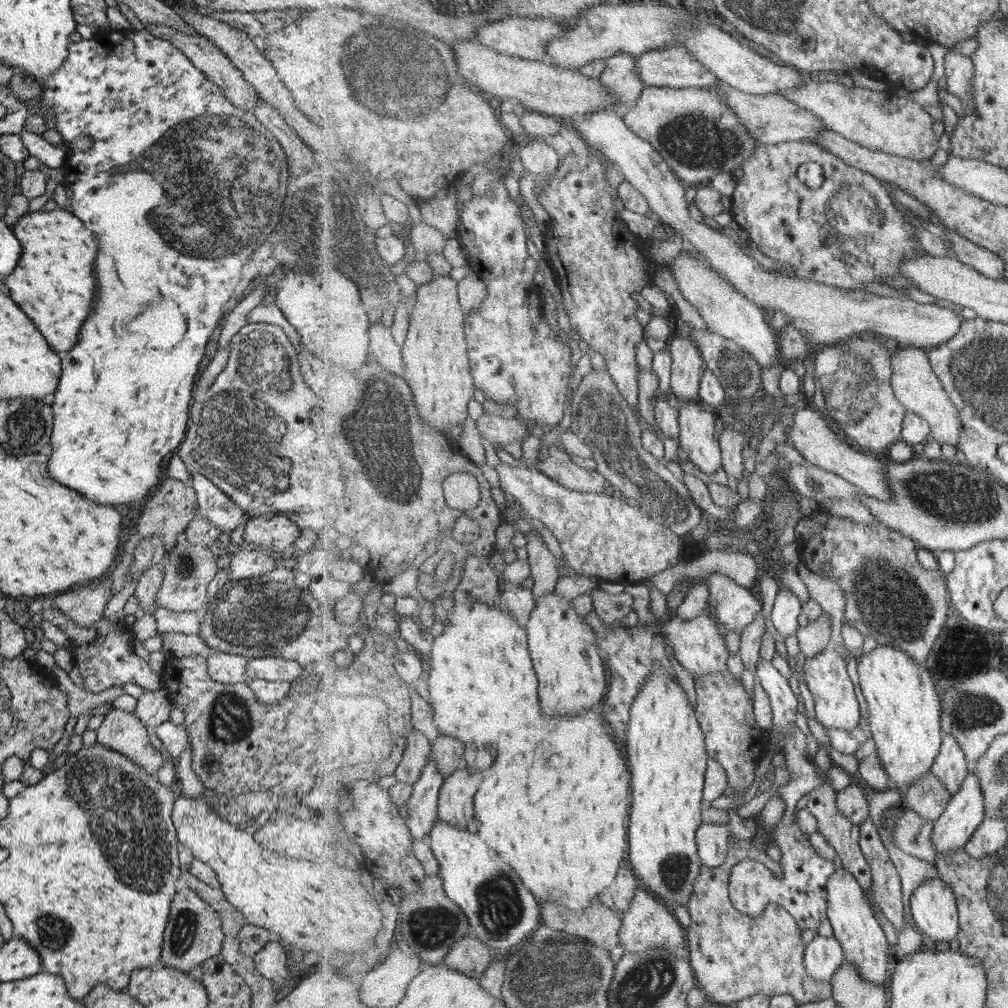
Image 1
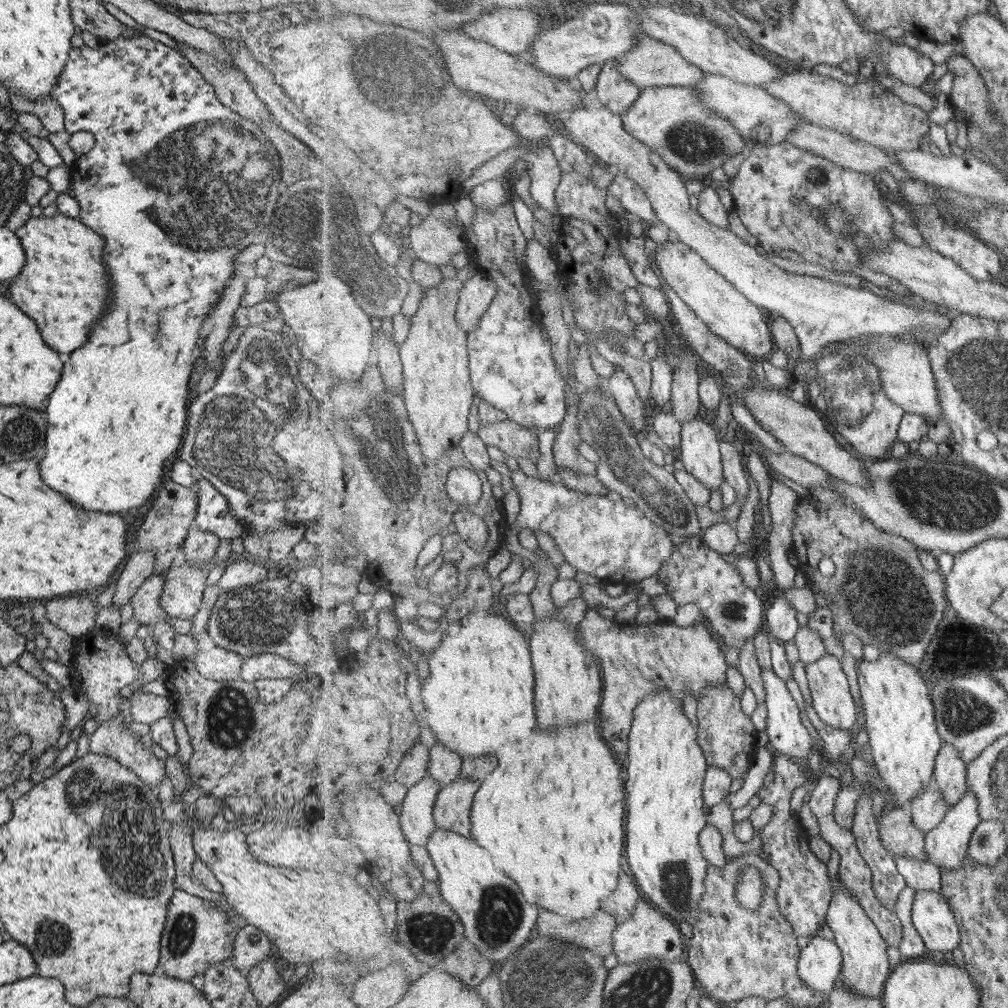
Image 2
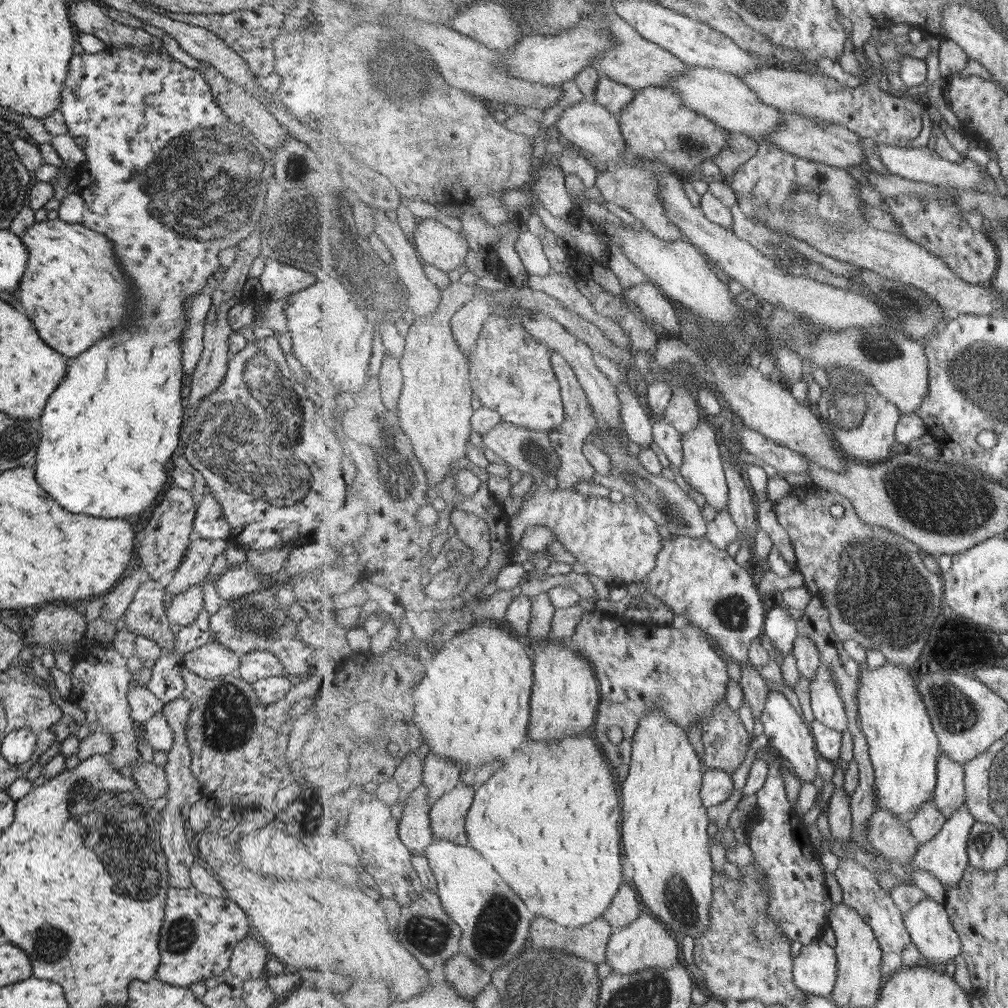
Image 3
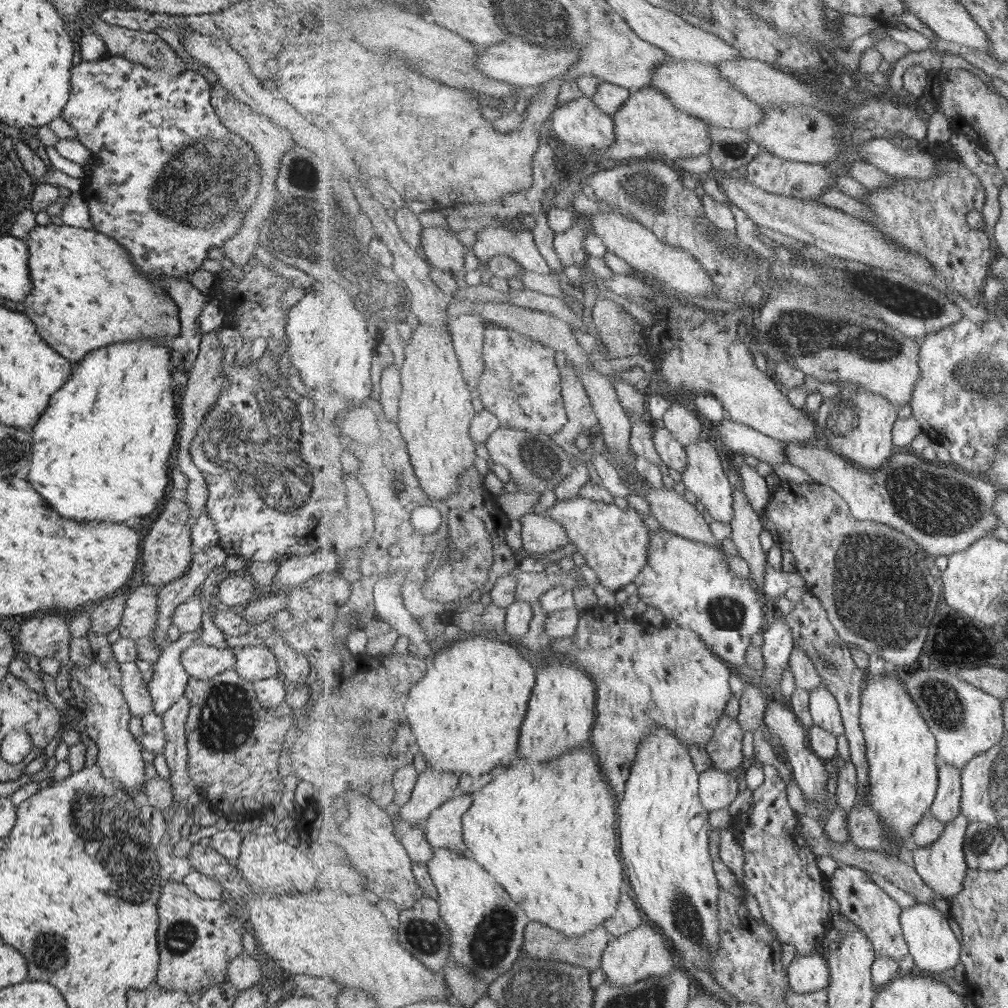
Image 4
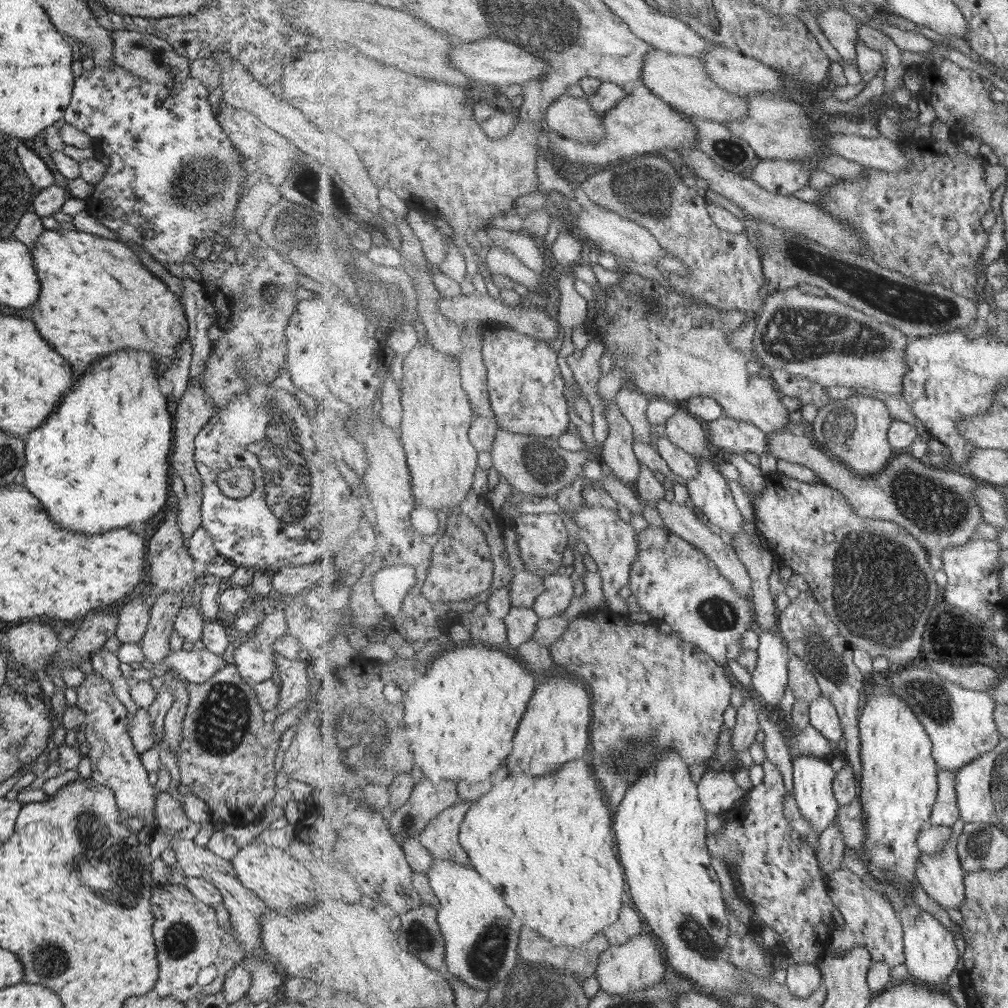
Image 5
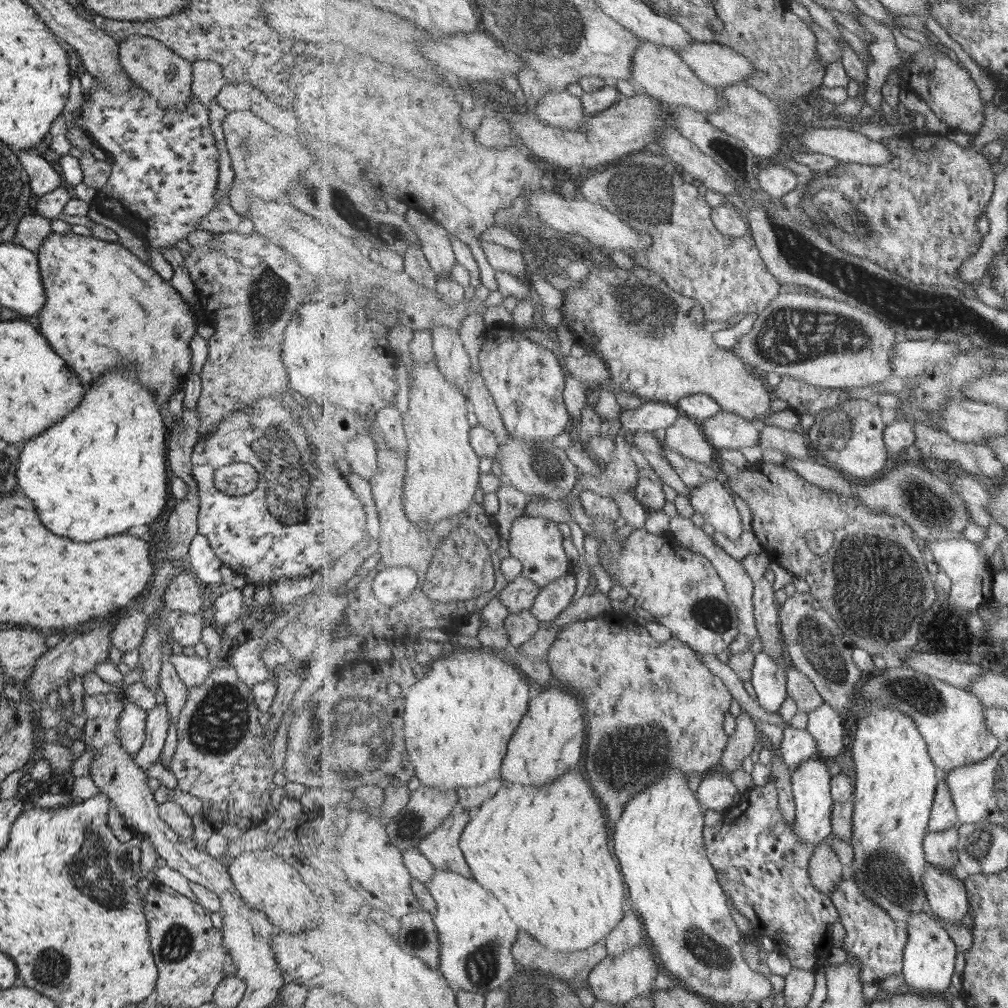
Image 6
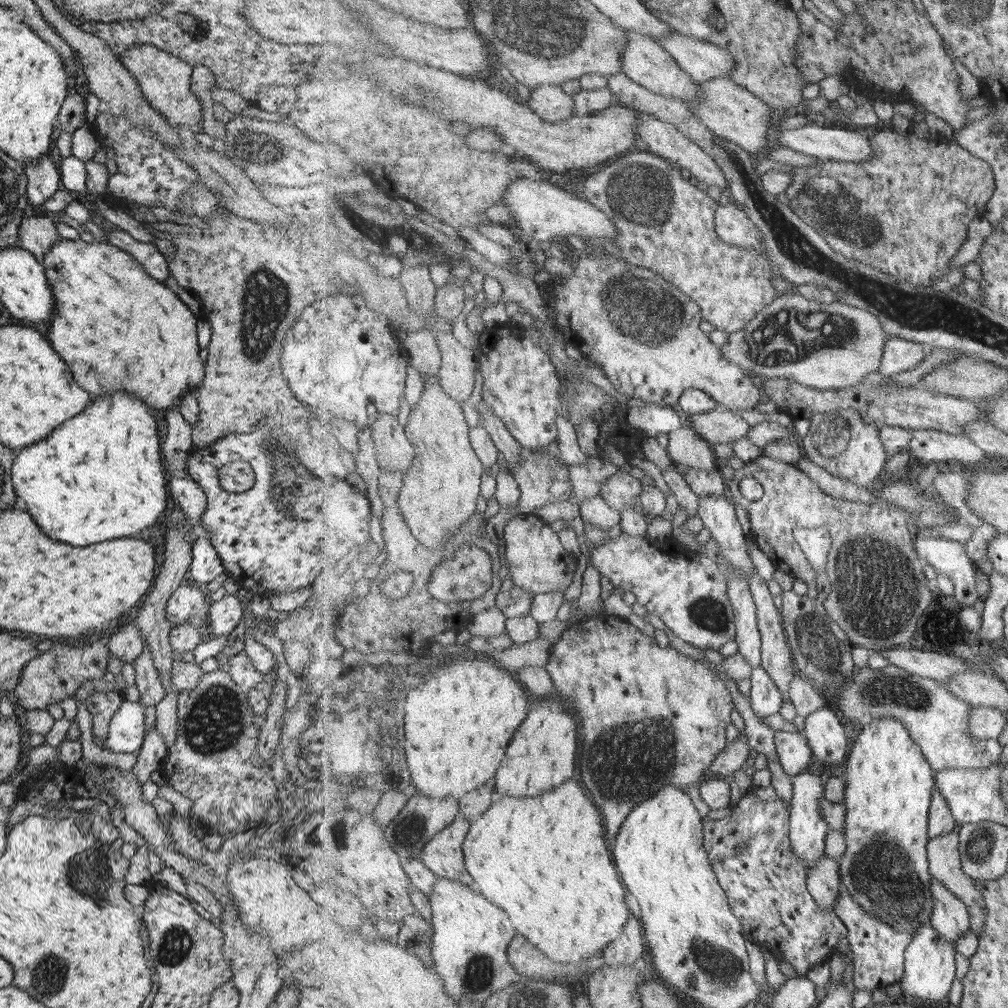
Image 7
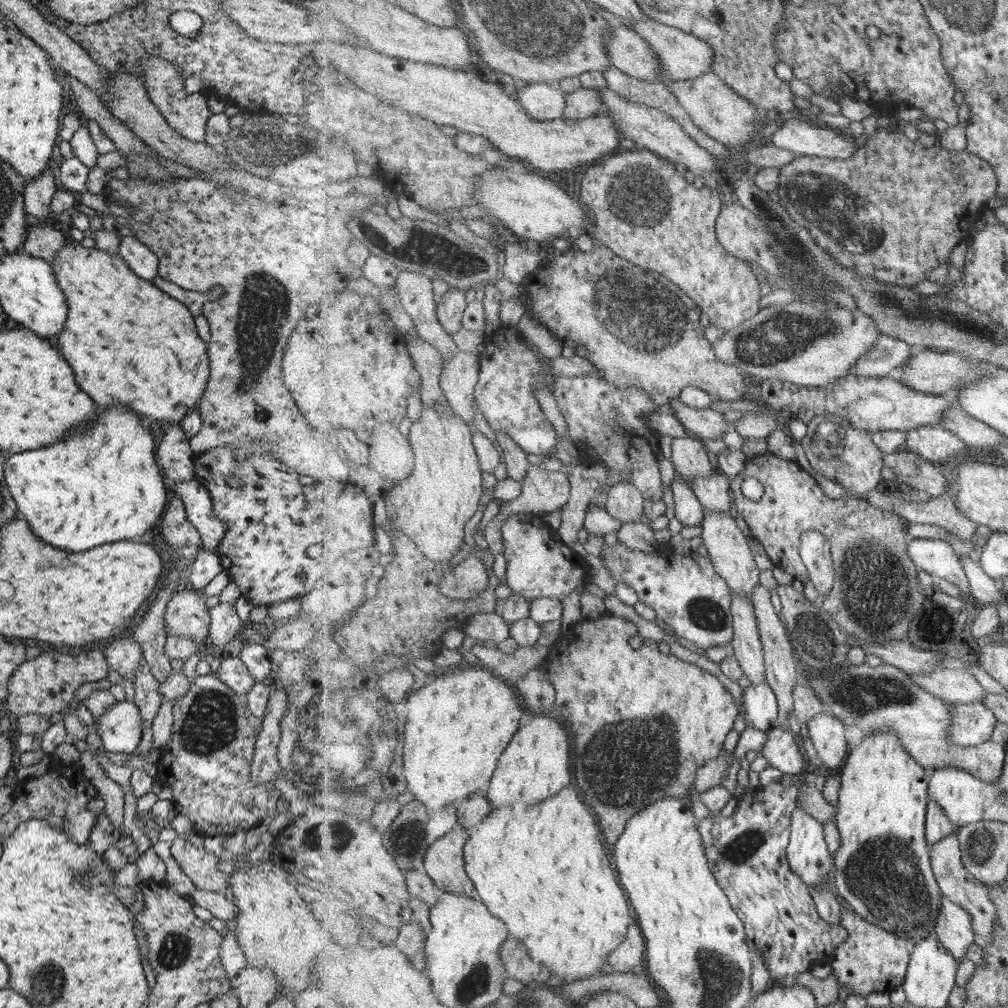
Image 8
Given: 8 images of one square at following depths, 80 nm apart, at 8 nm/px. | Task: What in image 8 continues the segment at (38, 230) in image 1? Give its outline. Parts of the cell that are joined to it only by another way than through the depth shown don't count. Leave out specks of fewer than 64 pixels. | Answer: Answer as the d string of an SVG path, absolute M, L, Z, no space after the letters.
M79 242L63 243L57 253L54 254L54 259L50 262L52 273L61 289L63 298L66 302L66 319L64 320L61 330L57 333L57 346L59 354L67 360L67 364L73 370L75 382L77 386L89 394L89 398L99 406L99 408L107 408L107 406L115 406L115 404L127 404L131 410L139 413L143 418L149 416L151 420L163 422L168 426L171 423L176 423L185 416L191 409L198 412L197 402L200 400L201 393L206 387L208 379L208 354L206 353L206 345L195 332L193 317L187 311L187 308L181 302L173 299L159 288L155 287L151 281L139 278L131 269L128 268L126 262L117 254L109 254L108 252L99 250L97 247L84 247Z

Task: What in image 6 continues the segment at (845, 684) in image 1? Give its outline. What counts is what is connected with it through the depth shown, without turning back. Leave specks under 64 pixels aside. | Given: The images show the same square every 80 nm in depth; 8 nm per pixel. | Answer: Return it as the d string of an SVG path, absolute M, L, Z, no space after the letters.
M823 703L808 713L806 728L818 742L818 757L831 761L845 748L845 736L848 730L844 726L840 712L829 703Z

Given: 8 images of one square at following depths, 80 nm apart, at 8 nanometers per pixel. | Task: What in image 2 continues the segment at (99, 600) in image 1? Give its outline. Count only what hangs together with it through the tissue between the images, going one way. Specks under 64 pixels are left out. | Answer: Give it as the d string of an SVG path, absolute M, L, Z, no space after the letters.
M89 591L51 599L44 605L45 618L75 639L93 627L95 612L98 612L95 606L97 593Z

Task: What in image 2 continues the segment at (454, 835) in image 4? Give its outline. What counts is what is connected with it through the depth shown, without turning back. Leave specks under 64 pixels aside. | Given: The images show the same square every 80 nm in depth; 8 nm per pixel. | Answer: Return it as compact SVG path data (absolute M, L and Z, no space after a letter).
M458 777L451 785L445 785L438 794L434 815L439 829L447 829L465 838L472 836L472 808L481 782Z

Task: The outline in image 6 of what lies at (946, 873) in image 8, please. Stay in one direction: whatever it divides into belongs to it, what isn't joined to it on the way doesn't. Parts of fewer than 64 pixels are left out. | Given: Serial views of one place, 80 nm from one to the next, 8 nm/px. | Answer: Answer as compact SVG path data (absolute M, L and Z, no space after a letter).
M959 826L939 831L928 832L924 840L926 858L934 868L947 869L954 874L953 867L960 863L958 846L960 844Z

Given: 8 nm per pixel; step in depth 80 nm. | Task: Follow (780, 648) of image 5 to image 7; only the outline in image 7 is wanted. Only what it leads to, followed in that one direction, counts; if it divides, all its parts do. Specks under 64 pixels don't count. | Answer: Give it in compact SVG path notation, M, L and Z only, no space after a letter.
M762 662L761 665L752 669L750 684L750 702L761 720L781 710L781 704L784 702L781 689L774 685L773 677L767 672Z

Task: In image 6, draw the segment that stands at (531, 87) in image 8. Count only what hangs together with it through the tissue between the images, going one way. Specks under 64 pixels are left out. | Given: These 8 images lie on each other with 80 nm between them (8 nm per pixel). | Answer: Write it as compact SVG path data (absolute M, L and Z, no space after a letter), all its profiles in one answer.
M568 91L544 94L535 110L548 124L566 130L580 130L589 117L581 97L571 96Z

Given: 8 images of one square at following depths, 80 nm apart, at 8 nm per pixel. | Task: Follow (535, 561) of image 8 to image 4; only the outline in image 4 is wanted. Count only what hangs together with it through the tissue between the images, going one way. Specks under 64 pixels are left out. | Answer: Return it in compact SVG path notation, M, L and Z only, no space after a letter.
M534 513L522 516L522 539L524 550L531 554L555 552L570 542L564 526L551 517Z

